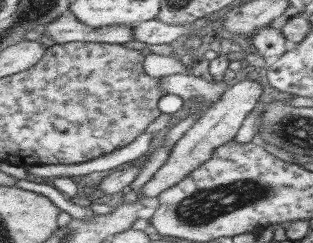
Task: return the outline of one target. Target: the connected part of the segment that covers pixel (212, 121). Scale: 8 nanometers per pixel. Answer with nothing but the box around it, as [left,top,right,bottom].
[143,79,262,196]

